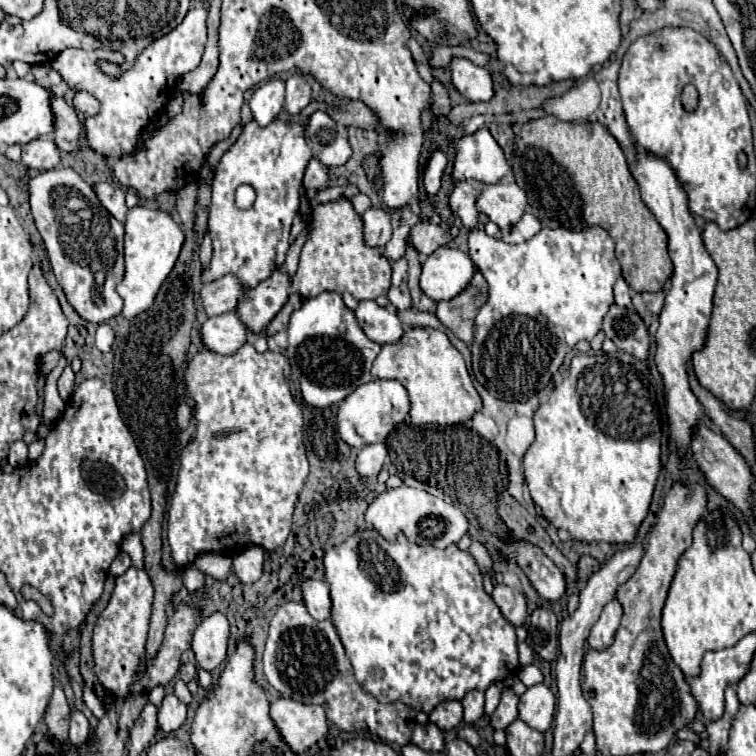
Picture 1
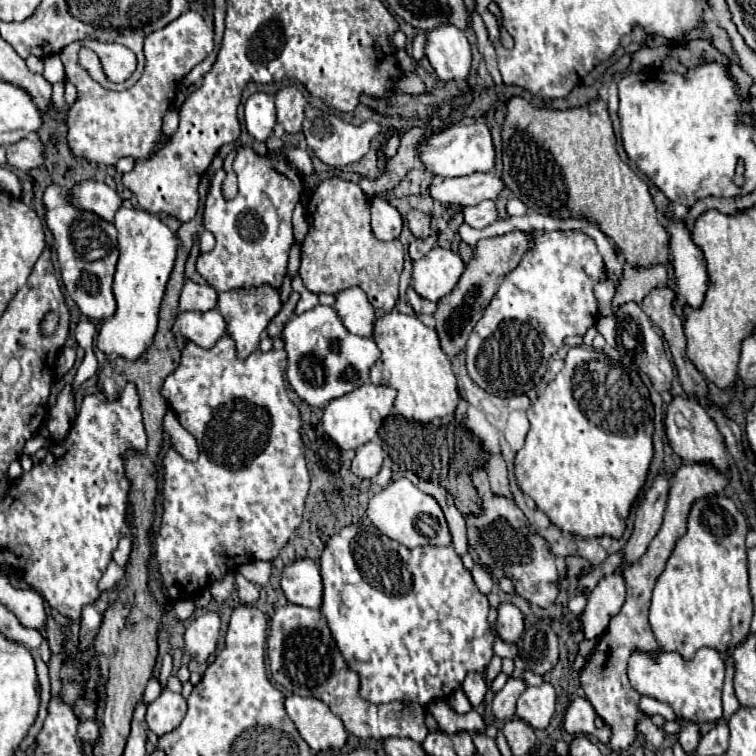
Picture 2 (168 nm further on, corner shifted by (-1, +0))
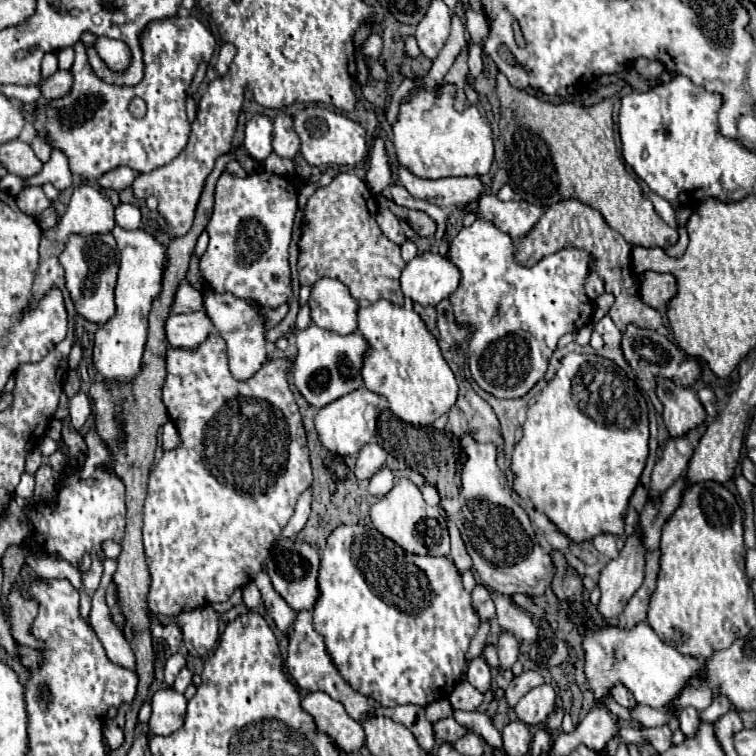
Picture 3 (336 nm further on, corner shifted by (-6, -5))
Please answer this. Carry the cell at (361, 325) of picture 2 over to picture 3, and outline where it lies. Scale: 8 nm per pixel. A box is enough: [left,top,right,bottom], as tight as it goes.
[308,279,358,335]

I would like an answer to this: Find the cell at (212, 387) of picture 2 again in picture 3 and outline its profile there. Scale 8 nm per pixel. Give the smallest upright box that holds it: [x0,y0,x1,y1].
[144,331,312,617]

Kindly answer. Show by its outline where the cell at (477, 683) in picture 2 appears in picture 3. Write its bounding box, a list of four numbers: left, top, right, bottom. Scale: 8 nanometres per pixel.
[466,657,492,693]

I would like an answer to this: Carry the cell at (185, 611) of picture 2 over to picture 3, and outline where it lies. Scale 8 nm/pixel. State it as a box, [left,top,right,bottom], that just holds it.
[151,623,182,653]

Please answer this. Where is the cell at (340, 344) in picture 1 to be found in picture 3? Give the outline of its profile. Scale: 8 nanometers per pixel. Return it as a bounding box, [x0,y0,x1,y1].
[294,325,370,409]

